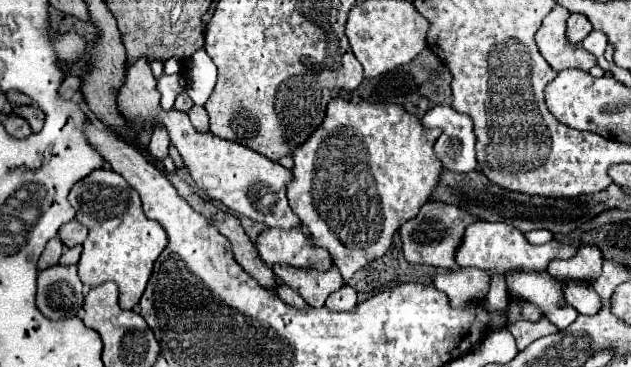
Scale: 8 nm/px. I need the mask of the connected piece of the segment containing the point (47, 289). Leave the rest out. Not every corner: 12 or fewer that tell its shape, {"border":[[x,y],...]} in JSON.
{"border":[[76,267],[38,273],[36,307],[52,321],[82,315]]}

